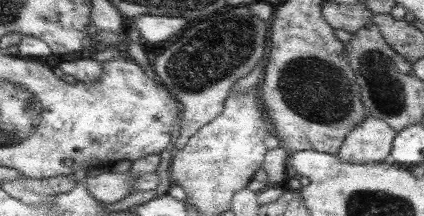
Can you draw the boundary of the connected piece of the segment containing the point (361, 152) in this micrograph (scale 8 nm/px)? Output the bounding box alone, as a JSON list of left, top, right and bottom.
[335,116,395,164]

